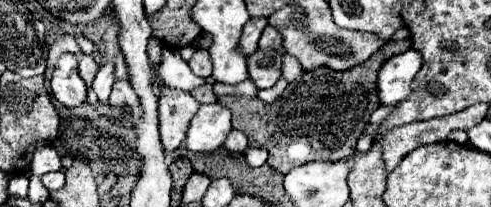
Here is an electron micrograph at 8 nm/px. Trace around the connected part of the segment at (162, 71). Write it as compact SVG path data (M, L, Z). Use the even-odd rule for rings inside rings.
M171 47L163 49L163 59L161 65L155 69L155 75L157 75L157 83L161 81L163 85L169 85L173 89L183 89L183 91L191 91L201 83L205 83L205 79L197 77L191 71L189 63L182 59L179 51Z

